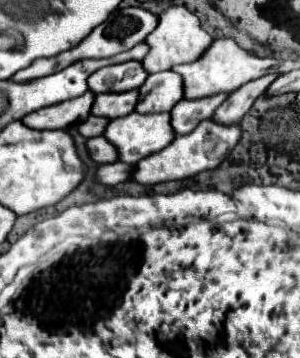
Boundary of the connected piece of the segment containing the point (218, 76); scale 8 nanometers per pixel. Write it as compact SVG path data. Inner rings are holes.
M220 37L214 39L212 45L192 63L184 63L184 65L174 65L172 71L180 73L184 79L184 97L186 99L200 99L200 97L208 97L214 93L232 93L236 91L240 85L258 79L266 73L272 73L276 69L276 59L274 57L258 57L252 51L242 49L234 39L230 37Z

